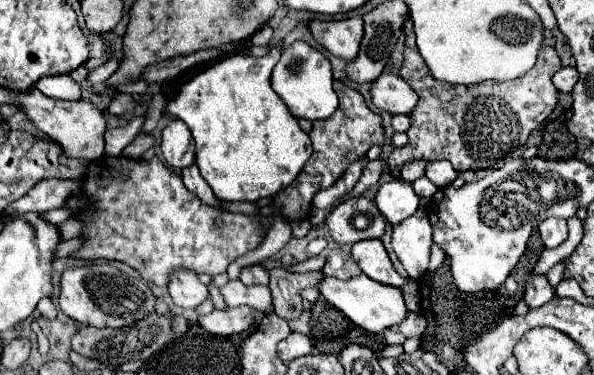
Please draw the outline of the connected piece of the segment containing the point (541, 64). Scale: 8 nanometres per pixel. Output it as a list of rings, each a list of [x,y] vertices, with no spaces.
[[[405,22],[405,62],[401,76],[417,92],[419,102],[411,112],[413,126],[409,128],[409,144],[395,148],[389,156],[389,166],[401,166],[407,160],[449,160],[457,172],[481,170],[521,148],[529,134],[553,112],[557,104],[557,88],[551,78],[561,68],[561,58],[553,46],[541,46],[535,66],[523,76],[507,82],[481,82],[475,86],[443,84],[431,76],[423,56],[419,56],[413,24]]]

